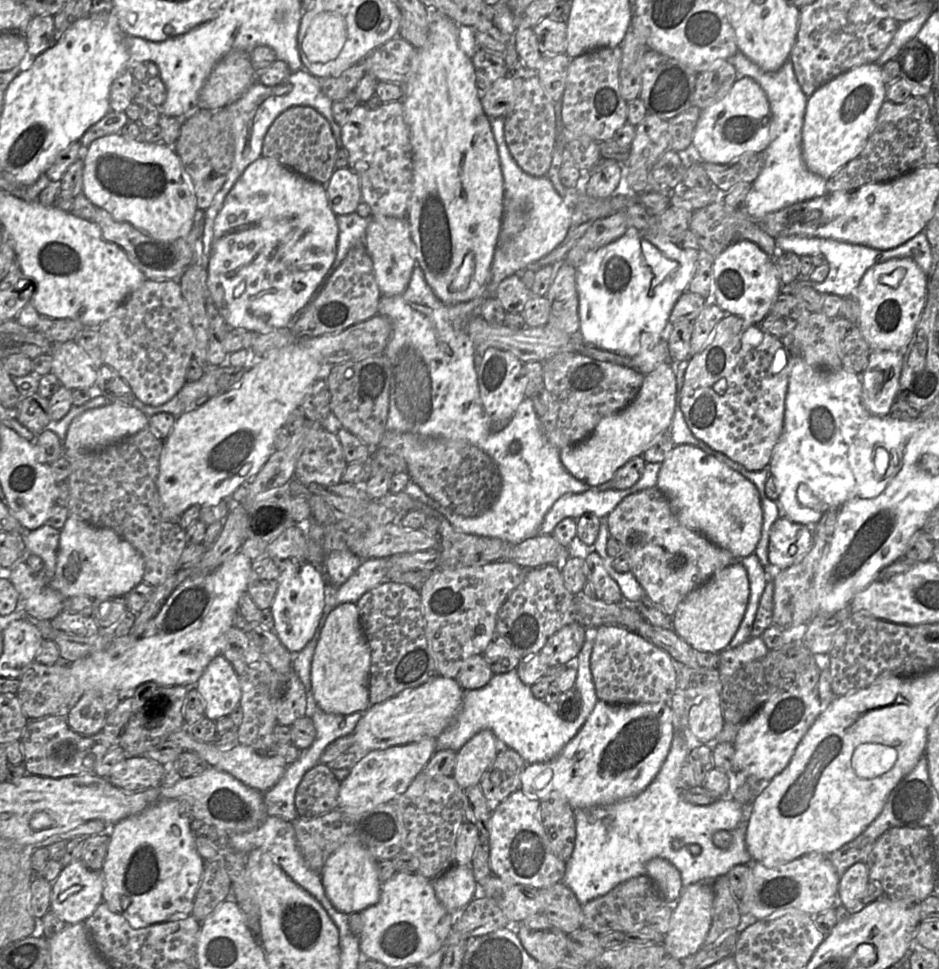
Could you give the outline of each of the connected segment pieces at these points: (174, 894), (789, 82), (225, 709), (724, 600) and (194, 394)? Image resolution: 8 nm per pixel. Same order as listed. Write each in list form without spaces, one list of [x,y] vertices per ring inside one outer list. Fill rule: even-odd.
[[[161,800],[112,825],[107,854],[101,868],[104,875],[103,902],[111,911],[127,918],[134,929],[170,921],[175,916],[191,915],[205,861],[196,849],[191,821],[192,818],[184,812],[184,806],[179,801]]]
[[[737,52],[730,61],[737,78],[750,77],[761,86],[772,114],[771,140],[764,151],[765,164],[746,197],[748,215],[754,220],[761,220],[769,213],[825,195],[827,180],[810,171],[803,160],[802,129],[808,97],[797,81],[790,59],[775,72],[763,71],[741,52]]]
[[[222,654],[210,661],[194,688],[204,702],[204,716],[213,721],[229,716],[240,703],[238,676]]]
[[[734,563],[732,565],[729,565],[719,571],[717,571],[708,581],[706,581],[704,584],[701,586],[697,587],[693,591],[691,591],[678,605],[675,613],[671,617],[672,621],[672,629],[684,640],[686,641],[689,645],[691,645],[693,648],[702,651],[702,652],[711,652],[711,653],[719,653],[722,650],[726,649],[731,640],[733,639],[734,635],[736,634],[741,621],[744,617],[748,601],[749,601],[749,595],[750,595],[750,586],[749,586],[749,579],[747,575],[747,571],[744,568],[744,566],[740,563]]]
[[[218,367],[213,369],[209,374],[204,373],[198,381],[186,381],[173,398],[160,406],[145,405],[138,399],[135,399],[132,405],[140,409],[148,417],[163,412],[171,413],[178,417],[186,411],[198,408],[195,405],[195,401],[206,395],[209,386],[214,384],[221,375],[222,367]]]

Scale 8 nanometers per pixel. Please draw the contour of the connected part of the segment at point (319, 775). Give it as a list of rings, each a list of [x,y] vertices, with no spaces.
[[[326,764],[307,771],[295,793],[298,817],[314,818],[338,807],[340,781]]]

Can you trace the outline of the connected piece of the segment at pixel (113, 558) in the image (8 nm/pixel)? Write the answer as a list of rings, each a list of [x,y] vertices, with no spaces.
[[[69,513],[60,531],[56,571],[50,587],[63,597],[124,597],[142,582],[143,573],[144,560],[131,543],[113,529],[93,526]]]

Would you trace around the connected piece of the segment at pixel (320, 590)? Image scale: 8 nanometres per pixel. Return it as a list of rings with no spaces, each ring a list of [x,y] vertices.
[[[308,562],[298,563],[280,571],[277,591],[270,611],[274,633],[293,656],[296,656],[313,637],[325,605],[324,573]]]

